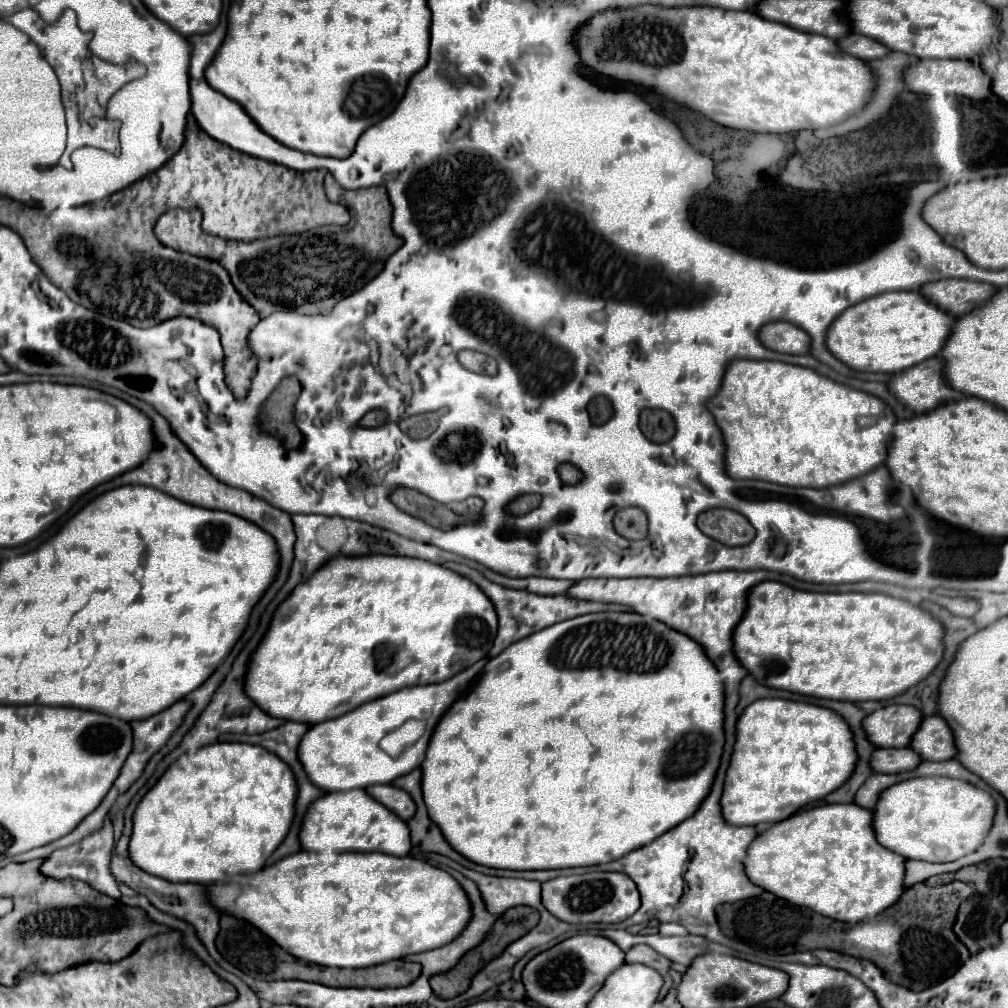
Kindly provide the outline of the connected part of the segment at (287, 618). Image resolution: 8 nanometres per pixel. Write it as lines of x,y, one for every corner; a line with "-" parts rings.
338,556
294,588
276,608
268,632
250,656
246,696
270,716
318,724
400,688
452,678
486,658
496,628
498,616
488,596
474,582
444,566
408,556

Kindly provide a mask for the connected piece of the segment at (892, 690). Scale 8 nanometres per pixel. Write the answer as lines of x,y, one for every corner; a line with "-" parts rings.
762,582
756,584
756,588
750,588
750,608
746,608
746,616
742,616
742,624
734,628
734,656
738,656
738,662
748,670
748,674
754,676
760,684
768,688
778,688
778,690
788,690
804,696
818,696
818,698
828,698
828,700
848,700
848,702
862,702
862,700
884,700
892,698
910,686
918,684
924,680
938,660
942,658
942,636
944,628
942,624
932,618
928,612
924,612
918,606
912,606
906,600
892,598
886,594
860,594
860,592
846,592
846,594
818,594
818,592
804,592
804,590
794,590
782,582

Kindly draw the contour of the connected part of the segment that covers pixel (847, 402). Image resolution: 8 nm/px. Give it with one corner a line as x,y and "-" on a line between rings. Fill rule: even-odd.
732,360
724,372
720,392
708,402
708,410
718,420
718,428
724,436
724,464
728,476
804,488
836,486
882,466
892,436
890,430
896,424
894,412
880,398
836,384
810,368
778,360

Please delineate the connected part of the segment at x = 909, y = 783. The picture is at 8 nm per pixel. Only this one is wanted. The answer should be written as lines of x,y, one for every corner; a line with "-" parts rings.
922,776
902,780
880,792
872,814
872,828
878,844
904,858
954,862
982,844
992,816
994,800
988,792
964,780

